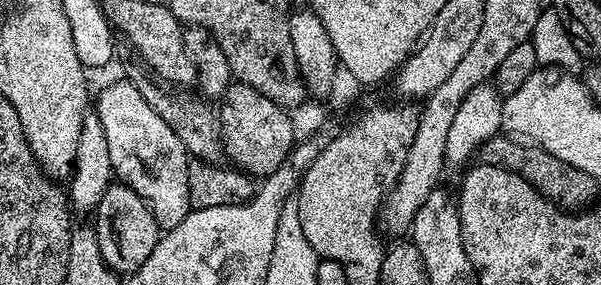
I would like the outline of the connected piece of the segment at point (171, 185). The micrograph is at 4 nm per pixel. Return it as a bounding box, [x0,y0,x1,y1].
[96,77,192,232]

